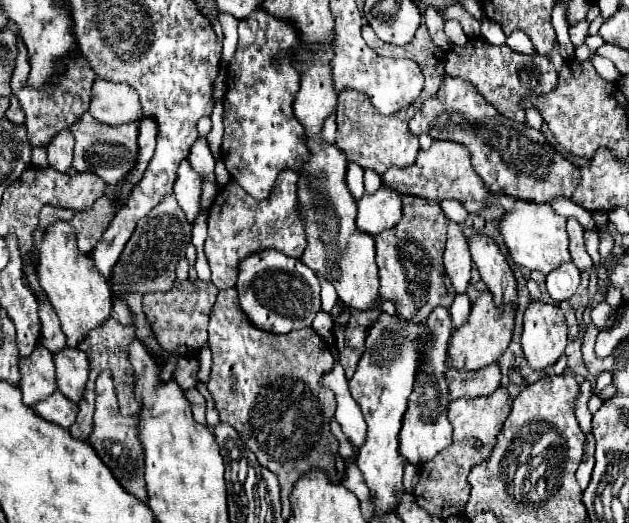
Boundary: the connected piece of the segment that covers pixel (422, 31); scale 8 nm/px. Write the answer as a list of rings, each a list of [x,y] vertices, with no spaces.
[[[367,24],[363,26],[363,38],[365,38],[365,42],[367,42],[373,50],[377,50],[377,54],[381,54],[381,56],[391,56],[391,58],[415,58],[415,60],[421,64],[421,68],[425,70],[425,92],[421,94],[421,98],[431,98],[431,96],[437,92],[437,88],[439,88],[443,76],[439,74],[439,58],[437,58],[437,54],[435,54],[435,44],[433,44],[431,34],[429,34],[429,30],[427,30],[425,24],[419,26],[415,38],[413,38],[409,44],[405,44],[405,46],[395,46],[395,44],[383,42],[383,40],[371,30],[371,26],[367,26]]]

